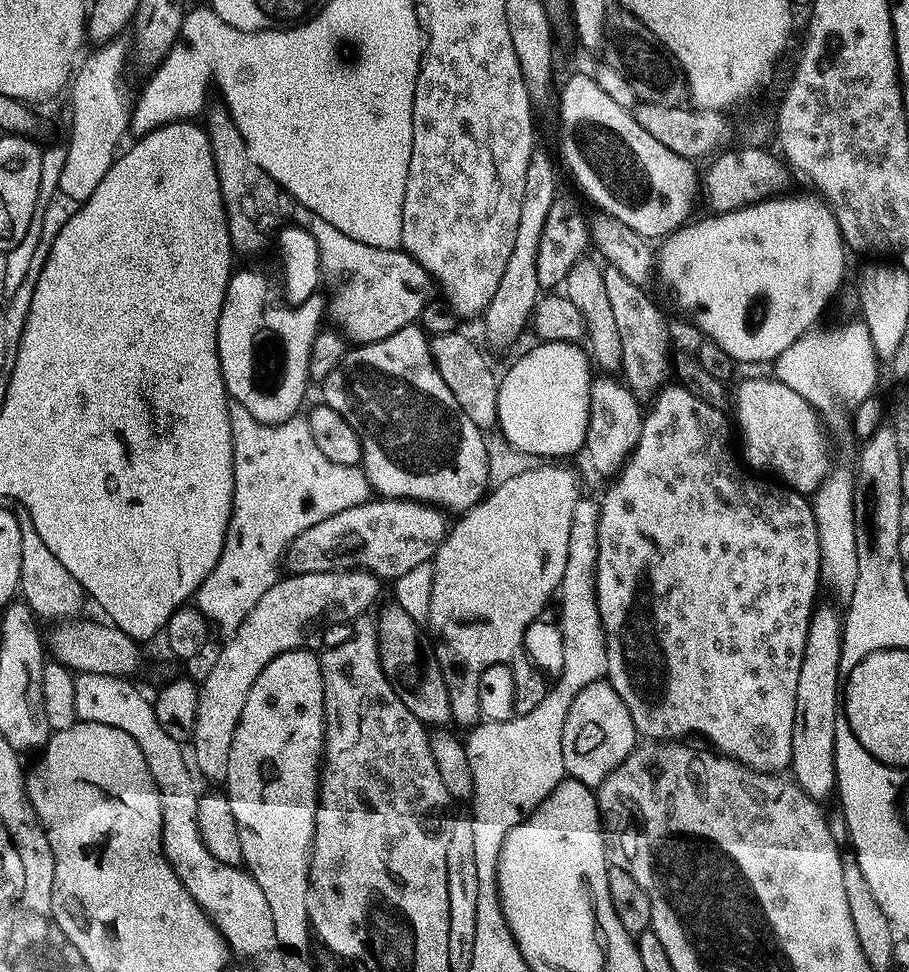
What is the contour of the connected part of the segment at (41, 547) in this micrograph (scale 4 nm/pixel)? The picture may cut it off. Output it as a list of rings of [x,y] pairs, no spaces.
[[[21,511],[19,520],[22,538],[22,566],[19,591],[22,593],[23,599],[32,608],[36,616],[44,622],[45,620],[63,622],[69,618],[79,617],[81,615],[80,607],[83,606],[84,600],[86,601],[84,589],[72,577],[70,570],[66,570],[66,566],[62,566],[62,562],[58,562],[58,558],[54,558],[54,554],[50,554],[46,542],[42,542],[38,530],[34,530],[30,514]]]

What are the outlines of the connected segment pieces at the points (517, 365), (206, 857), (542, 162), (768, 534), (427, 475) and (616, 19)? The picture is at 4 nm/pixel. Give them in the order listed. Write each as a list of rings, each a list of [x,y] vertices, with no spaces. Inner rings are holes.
[[[549,340],[535,346],[525,356],[518,357],[499,381],[499,435],[529,458],[558,458],[554,456],[579,453],[585,447],[594,379],[589,353],[579,343],[567,340]]]
[[[97,672],[79,673],[76,676],[76,685],[74,686],[77,721],[89,720],[90,722],[109,724],[118,730],[126,730],[126,734],[130,734],[130,738],[134,738],[138,742],[138,746],[150,766],[152,780],[156,783],[156,788],[162,798],[164,849],[168,853],[168,860],[171,861],[172,868],[178,874],[182,886],[186,886],[186,890],[190,890],[190,898],[194,898],[194,902],[198,902],[198,906],[202,906],[204,913],[216,923],[217,930],[224,935],[224,940],[233,953],[241,952],[244,956],[260,956],[263,952],[272,951],[275,953],[278,945],[274,930],[274,918],[270,916],[270,905],[266,902],[262,889],[254,877],[243,867],[235,868],[226,862],[218,862],[218,858],[214,858],[214,854],[210,854],[210,850],[205,846],[200,833],[200,826],[196,821],[198,791],[196,792],[196,784],[192,781],[194,772],[190,767],[189,757],[180,743],[174,738],[170,738],[170,734],[166,734],[166,730],[162,730],[162,722],[158,722],[153,701],[151,699],[144,700],[143,694],[132,683],[131,679],[119,676],[107,676]]]
[[[540,144],[535,145],[526,170],[525,189],[522,194],[521,213],[518,218],[518,231],[514,238],[513,249],[510,250],[509,261],[506,262],[494,296],[482,313],[486,340],[498,350],[512,345],[519,338],[523,328],[527,327],[539,299],[542,289],[538,282],[537,272],[538,243],[546,217],[550,214],[550,207],[556,201],[557,186],[556,172],[549,152]]]
[[[672,382],[661,388],[643,413],[641,437],[623,467],[616,472],[612,480],[614,482],[605,490],[604,497],[599,497],[596,605],[604,627],[608,663],[606,679],[614,686],[614,690],[618,690],[618,698],[626,702],[626,710],[630,710],[630,718],[634,718],[637,733],[645,741],[676,742],[681,738],[692,738],[692,735],[705,736],[709,740],[705,741],[721,756],[728,756],[753,768],[755,772],[780,774],[792,762],[798,670],[802,670],[806,634],[817,603],[816,591],[822,587],[818,526],[815,525],[812,500],[805,493],[796,492],[783,483],[761,478],[736,465],[732,448],[728,445],[730,420],[724,414],[721,409],[679,383]]]
[[[408,324],[402,330],[390,334],[390,338],[345,351],[342,362],[330,370],[322,382],[322,388],[323,403],[338,410],[338,414],[342,414],[342,418],[354,426],[360,439],[362,467],[371,491],[377,497],[423,500],[425,504],[434,504],[449,513],[463,514],[479,503],[489,491],[485,433],[462,412],[462,407],[442,380],[431,356],[429,337],[423,328]]]
[[[619,6],[608,9],[608,17],[604,19],[604,38],[606,41],[606,52],[609,52],[611,63],[616,65],[626,79],[634,86],[634,94],[637,101],[645,104],[674,104],[679,105],[680,99],[685,99],[688,91],[688,82],[684,79],[684,72],[676,61],[672,51],[659,40],[634,14]]]

